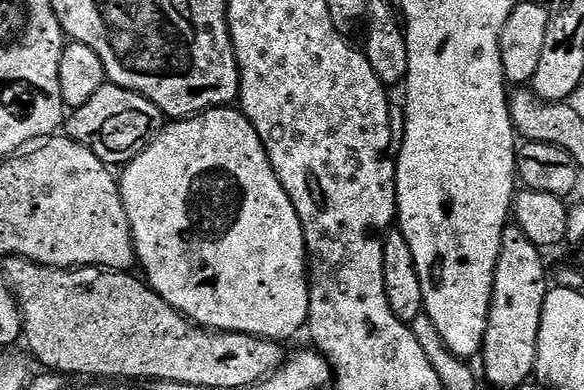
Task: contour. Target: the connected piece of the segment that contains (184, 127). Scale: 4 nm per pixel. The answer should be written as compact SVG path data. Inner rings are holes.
M235 106L215 107L201 115L191 115L189 119L178 119L156 132L137 150L130 162L123 164L119 172L120 196L126 217L130 221L132 240L136 242L138 267L141 267L143 278L148 286L169 303L175 311L181 311L190 322L210 331L233 331L243 335L253 335L259 339L285 341L292 339L299 331L305 330L310 309L308 296L308 256L304 250L304 230L298 221L298 213L282 189L282 181L274 173L266 157L266 149L243 111Z

